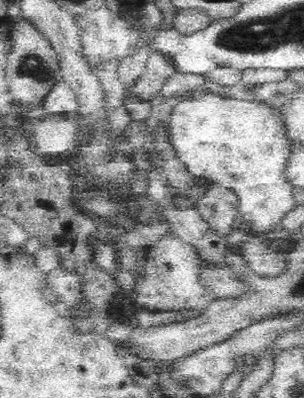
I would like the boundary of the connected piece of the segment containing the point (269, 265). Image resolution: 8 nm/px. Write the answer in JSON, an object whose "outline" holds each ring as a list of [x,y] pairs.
{"outline":[[[256,239],[240,243],[234,249],[247,259],[258,276],[272,277],[282,272],[284,253],[269,249]]]}

